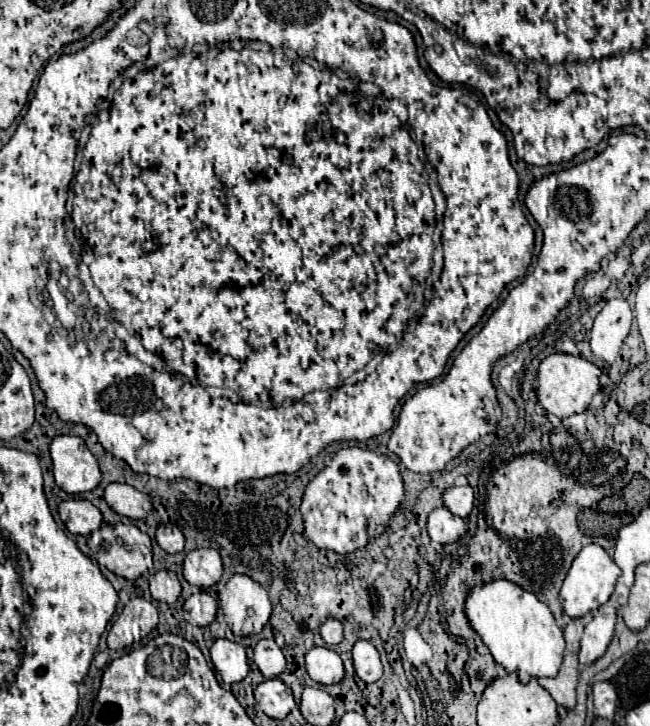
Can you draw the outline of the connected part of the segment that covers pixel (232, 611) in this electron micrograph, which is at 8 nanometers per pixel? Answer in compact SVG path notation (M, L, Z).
M233 574L219 592L219 606L235 636L261 632L271 614L267 590L245 574Z

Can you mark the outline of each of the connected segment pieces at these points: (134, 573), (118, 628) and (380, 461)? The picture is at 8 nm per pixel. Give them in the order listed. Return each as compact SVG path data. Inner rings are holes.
M103 524L99 530L89 534L87 546L91 550L91 556L111 570L117 576L123 576L127 580L139 578L143 572L151 568L151 538L141 532L135 524Z
M131 598L119 618L111 624L107 646L111 650L123 650L139 643L157 626L157 608L145 598Z
M357 446L341 448L305 488L301 502L305 536L317 548L339 554L353 552L365 546L369 538L375 538L385 530L401 500L403 480L397 464L391 458Z

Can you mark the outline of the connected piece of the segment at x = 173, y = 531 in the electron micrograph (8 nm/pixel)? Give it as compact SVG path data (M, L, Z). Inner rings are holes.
M159 524L157 526L157 534L155 534L155 540L157 544L169 552L169 554L175 554L175 552L181 552L183 550L183 534L181 530L175 526L175 524Z

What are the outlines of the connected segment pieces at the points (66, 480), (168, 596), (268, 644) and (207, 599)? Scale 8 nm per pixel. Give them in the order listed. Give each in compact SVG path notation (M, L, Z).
M57 436L51 442L51 460L55 482L67 494L93 490L101 482L95 456L79 436Z
M159 570L155 576L151 576L149 586L151 586L153 600L157 600L157 602L173 604L181 594L181 584L179 584L175 572L169 572L169 570Z
M273 638L257 642L253 662L263 672L265 678L275 678L277 674L281 674L285 670L285 656Z
M199 590L195 594L191 594L185 604L183 604L183 610L185 610L185 620L193 626L207 626L215 620L215 612L217 612L217 600Z

